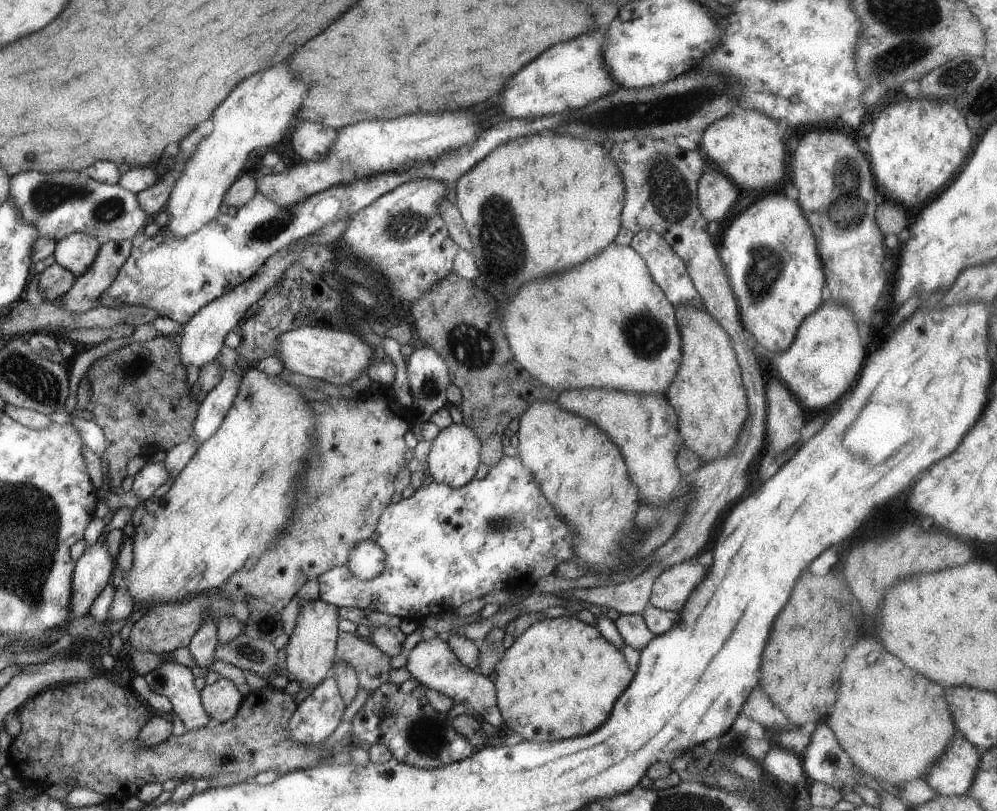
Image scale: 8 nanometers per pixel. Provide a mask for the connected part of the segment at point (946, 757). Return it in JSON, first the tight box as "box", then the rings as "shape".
{"box":[923,733,981,795],"shape":[[[956,733],[923,779],[938,795],[966,795],[979,769],[980,757],[981,750]]]}

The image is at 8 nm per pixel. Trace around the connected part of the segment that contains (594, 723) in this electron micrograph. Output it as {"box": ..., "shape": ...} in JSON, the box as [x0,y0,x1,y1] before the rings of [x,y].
{"box":[494,615,634,743],"shape":[[[574,615],[536,621],[514,640],[513,645],[509,649],[505,649],[503,657],[496,665],[495,672],[496,682],[494,684],[497,694],[497,705],[503,716],[505,727],[508,730],[512,730],[512,732],[516,732],[516,734],[520,734],[524,741],[535,743],[559,741],[582,736],[591,733],[592,730],[596,730],[598,726],[602,726],[606,722],[606,718],[610,716],[610,710],[612,710],[616,699],[628,688],[628,684],[632,682],[632,676],[634,676],[633,670],[630,669],[630,666],[624,659],[622,650],[618,650],[614,645],[610,644],[596,626],[590,626],[578,620]]]}

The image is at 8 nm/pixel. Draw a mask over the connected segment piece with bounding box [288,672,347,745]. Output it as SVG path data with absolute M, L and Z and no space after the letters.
M333 672L328 673L325 680L315 687L314 691L296 707L288 725L292 738L307 745L325 742L338 728L346 706L347 704L340 694L336 679L333 677Z

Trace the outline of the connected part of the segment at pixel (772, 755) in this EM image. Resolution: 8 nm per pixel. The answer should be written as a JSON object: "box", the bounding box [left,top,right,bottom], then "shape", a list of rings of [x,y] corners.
{"box":[760,746,811,790],"shape":[[[771,746],[768,755],[760,764],[765,774],[768,774],[776,782],[786,782],[796,788],[805,787],[808,790],[811,783],[800,760],[802,757],[788,749]]]}

